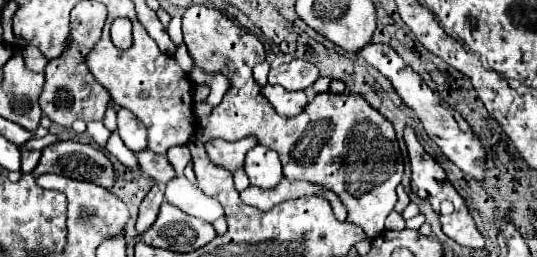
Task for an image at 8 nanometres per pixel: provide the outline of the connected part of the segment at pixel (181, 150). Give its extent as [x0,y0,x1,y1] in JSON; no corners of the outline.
[167,146,191,174]

